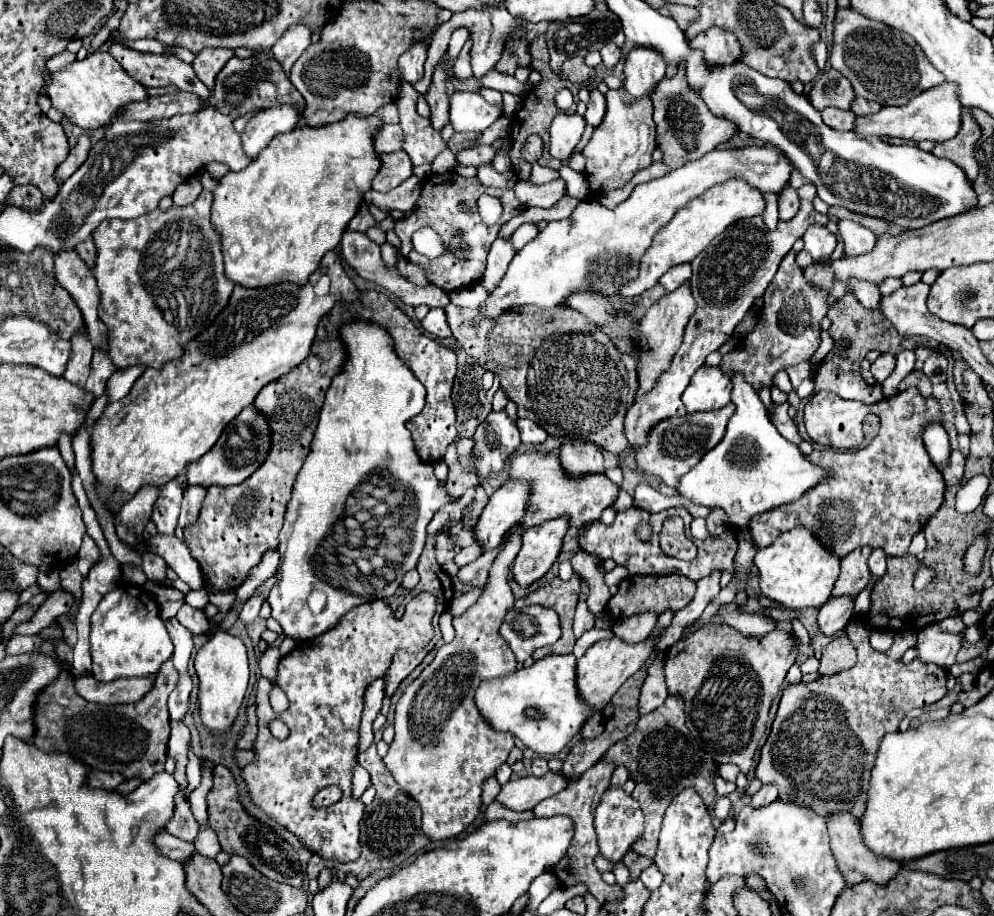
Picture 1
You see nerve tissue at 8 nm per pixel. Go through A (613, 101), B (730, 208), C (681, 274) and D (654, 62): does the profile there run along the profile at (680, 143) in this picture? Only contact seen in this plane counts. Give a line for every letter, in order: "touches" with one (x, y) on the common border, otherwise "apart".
A: touches (654, 121)
B: apart
C: apart
D: touches (657, 87)

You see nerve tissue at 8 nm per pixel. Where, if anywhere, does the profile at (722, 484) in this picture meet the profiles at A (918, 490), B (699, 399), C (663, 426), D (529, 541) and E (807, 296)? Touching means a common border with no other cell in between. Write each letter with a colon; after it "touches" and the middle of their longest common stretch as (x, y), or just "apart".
A: touches (802, 495)
B: touches (731, 390)
C: touches (711, 446)
D: apart
E: touches (745, 381)

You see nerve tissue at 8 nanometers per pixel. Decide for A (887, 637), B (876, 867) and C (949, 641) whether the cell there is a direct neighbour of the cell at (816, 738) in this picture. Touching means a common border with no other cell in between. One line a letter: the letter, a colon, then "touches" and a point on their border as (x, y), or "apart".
A: touches (877, 650)
B: touches (843, 812)
C: touches (931, 663)

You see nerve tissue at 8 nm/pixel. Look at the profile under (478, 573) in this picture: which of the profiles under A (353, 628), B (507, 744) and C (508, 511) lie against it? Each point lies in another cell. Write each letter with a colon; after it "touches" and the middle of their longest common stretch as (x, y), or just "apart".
A: apart
B: touches (495, 558)
C: touches (500, 543)

